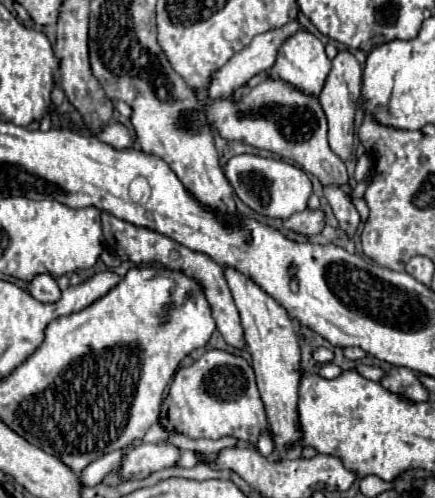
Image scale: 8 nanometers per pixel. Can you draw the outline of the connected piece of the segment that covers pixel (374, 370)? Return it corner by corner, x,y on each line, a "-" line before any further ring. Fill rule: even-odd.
358,365
358,367
354,367
354,371
358,371
362,377
366,377
366,379
372,379
372,381
380,381
382,377
384,377
384,371
382,369
378,369
378,367
372,367
372,365

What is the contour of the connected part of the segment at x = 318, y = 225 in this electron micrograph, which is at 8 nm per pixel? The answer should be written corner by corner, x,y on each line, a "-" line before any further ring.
306,209
306,211
296,213
296,215
292,215
284,221
286,229
298,231
306,237
318,235
324,229
324,225
326,225
326,221
324,221
324,211
322,209

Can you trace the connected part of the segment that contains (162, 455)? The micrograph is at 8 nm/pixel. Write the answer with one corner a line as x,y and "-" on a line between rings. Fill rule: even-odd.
156,443
156,445
138,445
136,449
128,451
120,475
124,481
128,479
142,479
154,471
164,467
174,467
180,461
180,449
170,443

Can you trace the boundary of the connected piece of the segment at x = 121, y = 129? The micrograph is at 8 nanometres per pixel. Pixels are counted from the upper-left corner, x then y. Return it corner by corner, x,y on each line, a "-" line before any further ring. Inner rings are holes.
110,123
104,127
104,131
98,135
98,139
102,139
104,143
110,143
116,149
126,149
132,145
128,129
120,123

